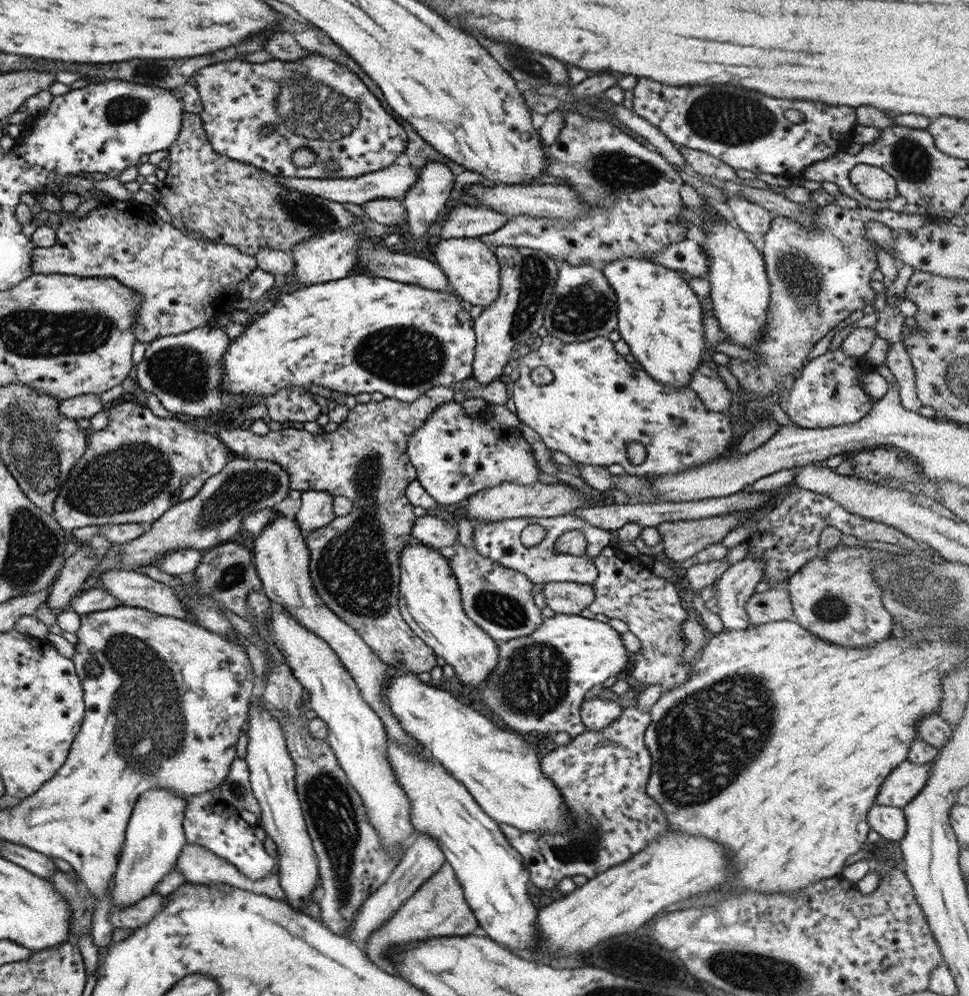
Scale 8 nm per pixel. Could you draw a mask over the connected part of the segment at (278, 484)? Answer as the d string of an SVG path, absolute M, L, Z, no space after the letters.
M230 458L227 463L225 463L225 466L213 476L210 476L205 480L205 482L201 485L201 488L197 491L197 494L195 496L192 496L189 500L183 500L180 503L173 505L169 510L166 510L165 512L161 513L161 516L157 517L157 520L154 520L152 523L147 525L147 528L143 533L141 533L137 538L131 539L129 542L126 542L125 544L112 544L112 546L119 546L121 551L119 554L114 554L114 550L108 548L108 550L103 554L103 558L101 558L101 561L97 564L97 566L92 570L90 575L83 581L82 588L80 590L83 592L87 589L92 589L98 586L98 576L100 575L100 572L108 571L113 569L119 569L119 570L135 570L138 567L141 566L149 566L149 565L155 565L155 562L157 562L157 558L161 558L161 556L165 556L165 553L168 553L169 551L178 549L178 548L192 548L195 550L198 550L200 552L204 552L208 549L211 549L212 547L215 547L216 545L222 544L223 542L227 542L233 534L235 534L239 530L239 526L242 525L242 520L247 516L250 512L255 512L256 510L263 509L263 508L272 508L275 506L275 504L279 504L283 498L287 497L287 492L289 492L290 488L289 486L289 479L288 476L278 464L275 464L274 462L269 462L266 460L251 460L251 459L243 459L243 458Z

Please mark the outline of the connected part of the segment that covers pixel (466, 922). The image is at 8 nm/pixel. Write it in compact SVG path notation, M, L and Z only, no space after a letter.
M443 863L409 899L405 900L400 909L369 935L365 942L365 954L376 967L397 977L396 970L388 960L388 950L398 945L391 944L407 944L433 937L465 936L477 926L477 919L463 898L462 886L457 882L449 864Z

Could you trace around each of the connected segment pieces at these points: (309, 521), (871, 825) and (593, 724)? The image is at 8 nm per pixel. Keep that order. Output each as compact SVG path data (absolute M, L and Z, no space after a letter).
M303 491L299 502L300 507L294 516L294 521L303 534L325 526L336 517L332 509L333 497L328 492Z
M874 804L866 814L868 828L876 832L880 841L899 842L906 832L902 808Z
M594 697L582 701L580 705L580 721L587 731L601 731L621 714L622 707L615 701Z

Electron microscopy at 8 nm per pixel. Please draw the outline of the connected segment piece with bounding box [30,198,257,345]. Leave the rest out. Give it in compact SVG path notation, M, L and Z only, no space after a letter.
M106 198L79 219L72 217L71 213L62 212L53 218L51 225L55 229L56 243L47 248L34 247L30 260L31 272L117 280L119 284L141 296L141 303L137 304L137 313L133 313L131 326L135 342L144 345L160 336L207 327L221 317L226 317L229 307L241 300L241 295L236 290L237 284L257 268L253 256L239 252L228 244L193 239L187 233L175 229L171 223L161 221L149 206L134 200Z

